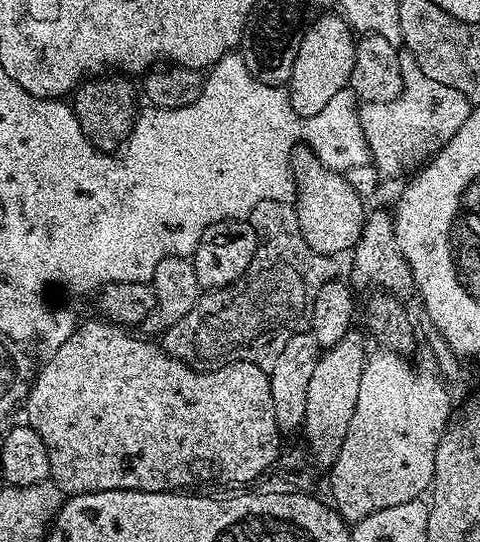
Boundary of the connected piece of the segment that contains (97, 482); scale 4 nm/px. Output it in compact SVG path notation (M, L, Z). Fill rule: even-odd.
M92 317L84 318L76 326L75 332L59 347L50 352L47 364L38 368L31 389L27 393L26 426L31 427L37 437L45 445L49 453L49 479L59 488L64 496L84 495L94 491L169 491L178 492L180 489L195 489L198 483L251 483L254 484L259 476L270 471L275 466L276 459L281 454L279 438L281 432L277 425L277 417L273 417L273 393L271 392L271 377L264 368L252 363L230 363L215 371L194 371L180 359L174 359L169 352L163 350L158 342L132 333L118 323L109 323L105 319Z

